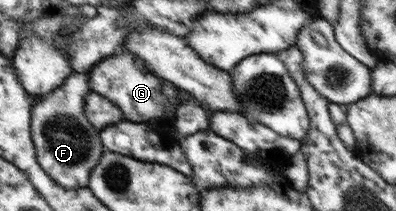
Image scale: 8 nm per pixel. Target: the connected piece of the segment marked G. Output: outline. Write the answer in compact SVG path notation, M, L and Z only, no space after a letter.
M122 51L96 63L88 72L91 91L112 100L124 112L125 119L141 123L168 114L168 107L186 97L183 92L167 79L151 72L147 64L131 51Z

